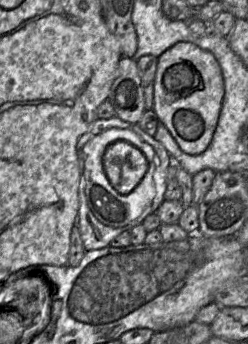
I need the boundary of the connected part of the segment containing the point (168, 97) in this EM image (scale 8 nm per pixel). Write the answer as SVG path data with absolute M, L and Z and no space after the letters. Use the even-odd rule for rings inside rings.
M178 42L158 57L153 110L183 152L198 155L208 148L217 126L224 93L222 71L211 52L191 42Z

